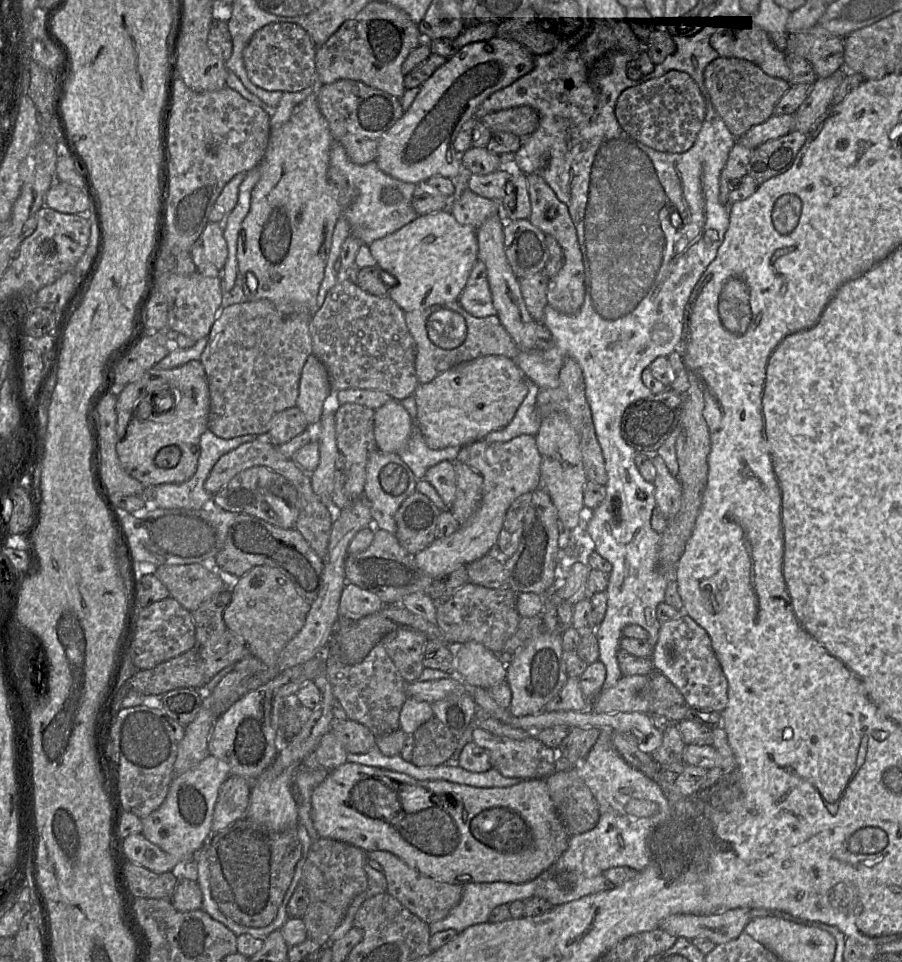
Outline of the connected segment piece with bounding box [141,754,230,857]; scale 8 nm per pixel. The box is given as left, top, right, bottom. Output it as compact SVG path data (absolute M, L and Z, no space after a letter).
M209 754L195 767L174 777L162 805L141 819L142 834L169 854L177 857L192 857L212 833L211 824L218 792L229 775L227 766Z

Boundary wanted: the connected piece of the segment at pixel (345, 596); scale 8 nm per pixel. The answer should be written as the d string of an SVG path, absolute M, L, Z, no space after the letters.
M347 582L339 603L339 618L358 620L381 610L386 604L374 593Z

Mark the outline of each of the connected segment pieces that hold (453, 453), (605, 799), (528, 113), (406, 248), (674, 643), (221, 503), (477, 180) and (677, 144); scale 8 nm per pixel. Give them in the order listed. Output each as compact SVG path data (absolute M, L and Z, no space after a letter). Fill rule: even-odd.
M414 422L413 432L406 447L398 452L417 479L422 479L426 471L441 461L454 462L462 446L431 449L427 446L418 426Z
M601 729L596 743L587 756L575 764L579 776L584 780L597 801L599 821L590 831L570 836L568 848L555 862L555 864L562 863L568 870L584 877L603 874L606 870L618 866L627 866L636 871L643 870L651 860L650 837L654 827L671 815L670 804L659 785L640 770L631 766L614 748L612 744L613 733L608 729ZM631 799L645 799L654 802L656 813L647 817L637 817L635 814L628 813L626 805Z
M519 106L489 113L481 121L487 125L491 134L508 132L523 141L538 127L539 116L530 106Z
M450 210L419 215L399 230L369 244L377 265L396 279L388 296L404 311L457 301L478 260L476 230L460 224Z
M681 612L677 618L663 622L651 655L653 667L665 675L681 692L691 708L722 712L728 702L727 679L705 629L689 615Z
M254 466L236 474L220 491L212 496L214 506L230 512L246 513L258 517L276 527L293 528L299 514L295 506L296 489L283 476L266 466Z
M501 165L500 169L485 175L472 174L468 181L468 189L482 197L501 203L505 196L505 184L514 174L522 173L514 165Z
M676 70L625 89L615 105L616 119L630 137L668 153L682 153L692 147L705 113L705 101L696 82L687 73Z

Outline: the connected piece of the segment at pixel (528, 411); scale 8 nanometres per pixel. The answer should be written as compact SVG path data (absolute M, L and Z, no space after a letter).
M527 381L528 392L518 407L511 422L504 428L490 432L484 440L487 442L506 442L523 434L537 435L540 416L537 409L539 387Z

